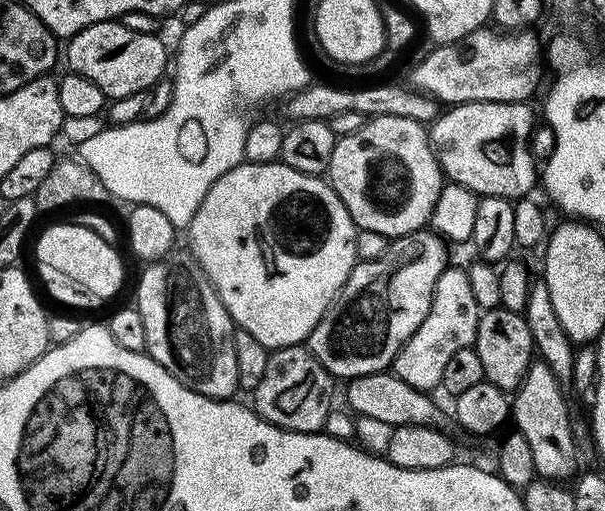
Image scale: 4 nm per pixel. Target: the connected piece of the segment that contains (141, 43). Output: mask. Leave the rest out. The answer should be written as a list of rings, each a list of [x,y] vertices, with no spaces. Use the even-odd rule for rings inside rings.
[[[104,20],[95,26],[87,26],[79,30],[79,34],[68,37],[66,46],[63,48],[63,56],[69,59],[68,71],[83,74],[83,78],[91,78],[99,90],[110,100],[122,100],[131,94],[149,92],[158,80],[166,75],[165,72],[165,44],[157,34],[139,34],[131,30],[123,22],[117,20]]]

